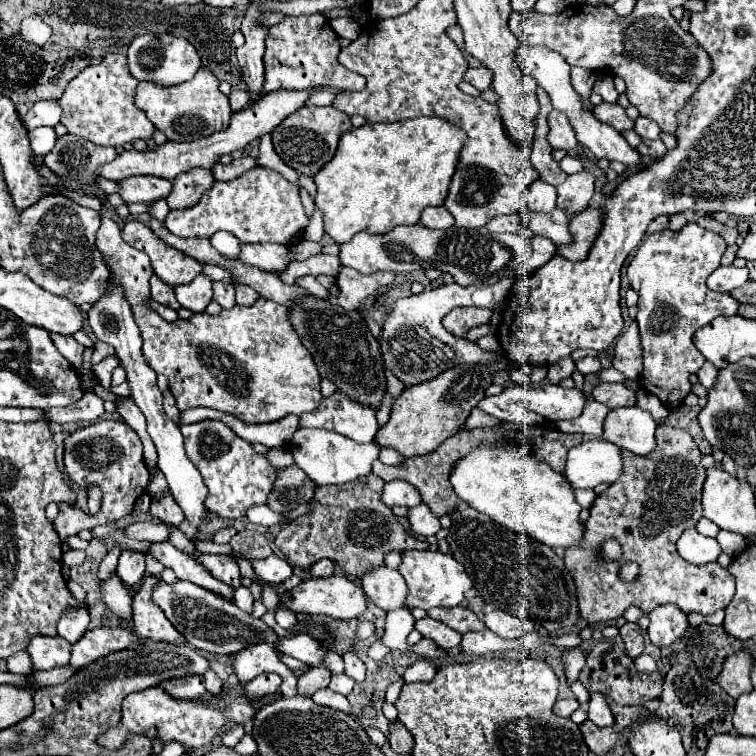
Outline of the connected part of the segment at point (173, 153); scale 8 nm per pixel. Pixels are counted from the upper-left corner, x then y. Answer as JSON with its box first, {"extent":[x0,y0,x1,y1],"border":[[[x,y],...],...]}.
{"extent":[99,90,311,180],"border":[[[303,90],[303,92],[269,92],[265,96],[261,96],[255,104],[247,106],[241,112],[233,114],[233,120],[229,124],[227,130],[215,132],[213,136],[207,138],[199,138],[193,142],[165,142],[161,146],[155,148],[147,148],[143,152],[139,150],[125,150],[121,154],[117,154],[115,160],[111,160],[111,164],[103,164],[103,168],[99,168],[99,176],[107,178],[107,180],[121,180],[127,176],[143,176],[143,174],[151,174],[151,176],[159,176],[165,180],[173,180],[177,174],[187,172],[191,168],[211,168],[215,162],[219,162],[219,156],[223,154],[233,154],[235,150],[243,150],[249,142],[261,138],[261,134],[269,134],[281,120],[285,120],[289,114],[297,112],[301,106],[305,106],[305,100],[311,92]]]}

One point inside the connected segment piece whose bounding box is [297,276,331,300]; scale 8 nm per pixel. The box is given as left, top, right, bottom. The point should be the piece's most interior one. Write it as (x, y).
(308, 283)

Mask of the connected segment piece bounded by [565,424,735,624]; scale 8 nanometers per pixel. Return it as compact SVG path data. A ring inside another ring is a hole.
M661 424L657 426L655 438L657 438L657 446L647 456L637 456L633 452L623 450L623 476L619 476L615 484L611 484L603 494L595 498L589 510L589 520L585 524L585 538L581 540L581 544L577 548L565 550L565 568L571 572L575 580L579 612L587 624L617 620L623 616L623 612L629 606L637 606L643 612L651 612L659 604L667 604L667 602L677 604L685 614L701 612L703 616L707 616L727 608L727 604L733 600L735 580L719 562L707 562L707 564L695 566L685 562L675 548L675 542L681 536L681 532L687 528L693 528L701 518L701 490L705 482L701 452L693 442L693 438L689 436L689 432L681 428ZM611 538L621 544L621 558L597 560L597 546L601 546L605 540L611 540ZM629 562L639 564L639 574L635 582L621 582L619 568Z

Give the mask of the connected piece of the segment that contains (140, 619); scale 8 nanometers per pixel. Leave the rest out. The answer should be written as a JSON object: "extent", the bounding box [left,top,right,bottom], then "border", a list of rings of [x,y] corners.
{"extent":[133,576,181,642],"border":[[[147,576],[143,586],[133,594],[133,630],[147,640],[155,642],[181,642],[181,634],[167,620],[163,610],[151,600],[153,584],[159,584],[159,576]]]}

